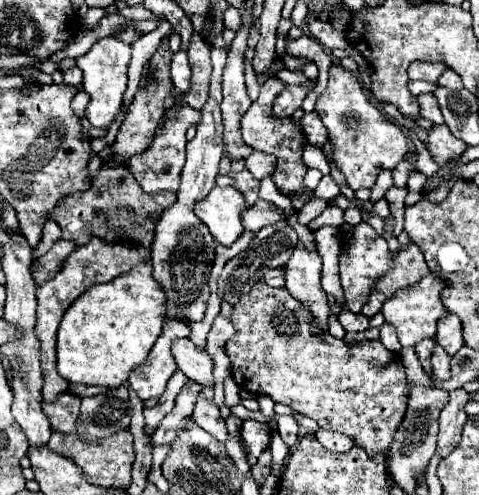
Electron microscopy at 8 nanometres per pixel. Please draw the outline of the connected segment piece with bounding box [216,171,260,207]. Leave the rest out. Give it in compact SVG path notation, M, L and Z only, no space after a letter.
M250 171L230 173L230 175L226 175L226 177L218 177L218 179L216 179L216 185L220 185L220 187L226 187L226 185L236 187L236 189L244 195L244 199L246 199L246 205L248 205L248 207L252 207L252 205L258 201L260 181L258 181L258 179L254 179L254 177L250 175Z

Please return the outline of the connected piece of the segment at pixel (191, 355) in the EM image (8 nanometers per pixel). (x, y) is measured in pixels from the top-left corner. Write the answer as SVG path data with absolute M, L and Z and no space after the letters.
M178 339L172 345L172 353L176 357L178 369L182 369L190 381L214 389L214 367L210 355L206 355L204 349L198 349L190 339Z

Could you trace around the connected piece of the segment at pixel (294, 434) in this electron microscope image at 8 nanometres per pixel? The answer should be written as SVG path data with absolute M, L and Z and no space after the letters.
M276 415L276 421L278 421L278 433L282 437L282 441L292 447L296 441L298 441L298 423L294 421L294 417L286 417L286 415Z

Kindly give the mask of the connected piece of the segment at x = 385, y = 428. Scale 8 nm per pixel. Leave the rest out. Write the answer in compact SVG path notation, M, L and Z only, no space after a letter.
M256 283L252 287L252 291L248 295L242 295L242 299L234 305L234 311L232 311L232 323L236 327L236 335L226 343L226 353L232 361L232 377L234 381L238 383L240 389L246 389L246 391L252 391L256 395L260 393L266 393L272 397L274 403L284 403L288 407L292 407L294 411L314 419L322 429L328 429L328 431L340 431L340 433L346 433L350 437L356 439L356 445L362 447L368 455L376 455L376 453L386 453L390 449L390 443L394 439L394 431L398 431L398 423L402 423L404 419L404 413L406 413L406 373L404 373L404 367L402 367L402 361L398 357L398 353L392 353L388 351L380 341L362 341L362 343L356 343L356 345L346 345L344 341L340 339L334 339L332 335L328 333L318 333L320 329L314 325L314 319L310 315L310 311L306 311L304 305L298 307L296 311L296 299L284 289L274 289L274 287L268 287L266 283Z

